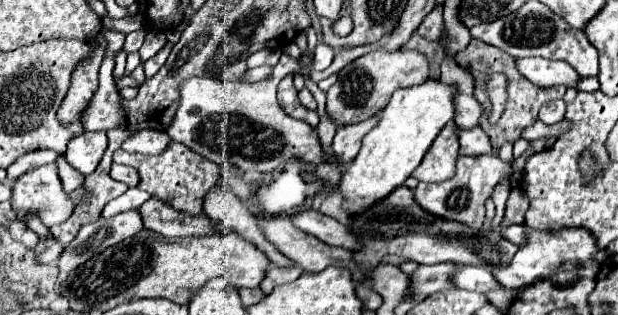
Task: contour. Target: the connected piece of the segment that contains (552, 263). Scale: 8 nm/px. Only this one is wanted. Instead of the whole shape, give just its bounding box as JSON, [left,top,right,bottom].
[494,227,600,289]

